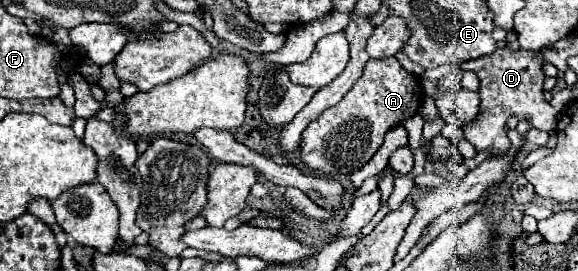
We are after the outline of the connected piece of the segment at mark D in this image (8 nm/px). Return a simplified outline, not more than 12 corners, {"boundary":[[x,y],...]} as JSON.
{"boundary":[[498,47],[462,63],[480,77],[476,151],[504,155],[516,115],[554,133],[540,51]]}

